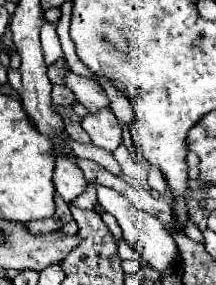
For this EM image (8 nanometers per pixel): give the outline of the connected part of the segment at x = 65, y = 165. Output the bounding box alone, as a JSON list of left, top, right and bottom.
[53,157,85,203]

